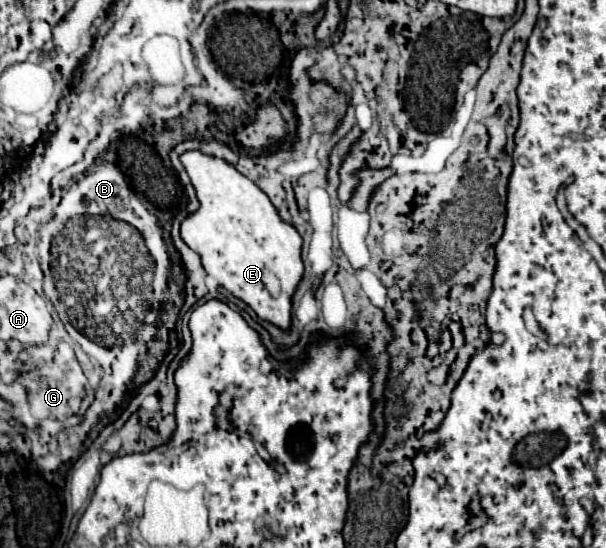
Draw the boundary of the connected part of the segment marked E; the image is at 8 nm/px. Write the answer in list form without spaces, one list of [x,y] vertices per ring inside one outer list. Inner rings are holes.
[[[197,150],[185,152],[181,162],[201,202],[199,210],[181,222],[183,242],[201,254],[203,268],[219,286],[249,304],[261,320],[267,320],[281,330],[289,330],[291,298],[305,274],[301,234],[295,226],[283,222],[269,196],[257,184],[237,172],[231,164]],[[245,226],[253,232],[253,240],[247,240]]]

